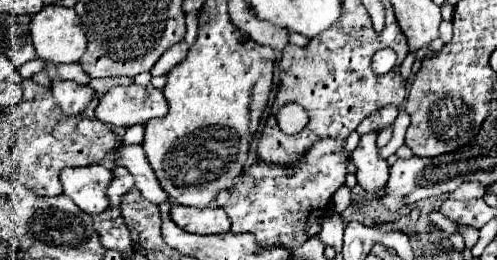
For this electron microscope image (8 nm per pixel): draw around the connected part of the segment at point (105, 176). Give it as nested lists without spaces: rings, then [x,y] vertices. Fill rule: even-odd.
[[[104,165],[68,167],[60,173],[64,195],[68,195],[88,215],[98,215],[110,207],[106,189],[112,177],[112,171]]]

